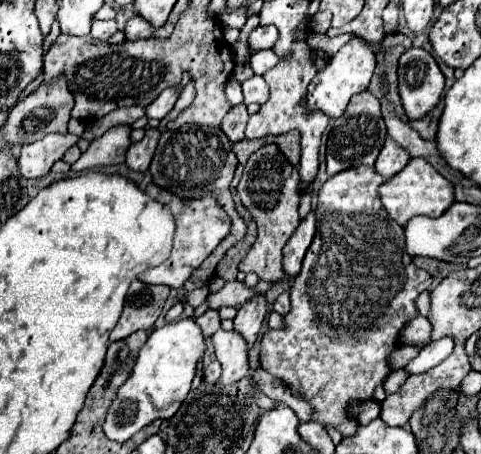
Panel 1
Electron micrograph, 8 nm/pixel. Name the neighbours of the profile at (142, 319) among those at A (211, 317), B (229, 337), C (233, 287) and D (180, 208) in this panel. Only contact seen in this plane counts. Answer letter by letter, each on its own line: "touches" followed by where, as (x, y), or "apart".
A: apart
B: apart
C: apart
D: touches (153, 284)

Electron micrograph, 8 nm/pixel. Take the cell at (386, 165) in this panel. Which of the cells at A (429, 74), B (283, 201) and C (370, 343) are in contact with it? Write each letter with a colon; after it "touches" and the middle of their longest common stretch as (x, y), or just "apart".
A: apart
B: apart
C: touches (377, 173)

